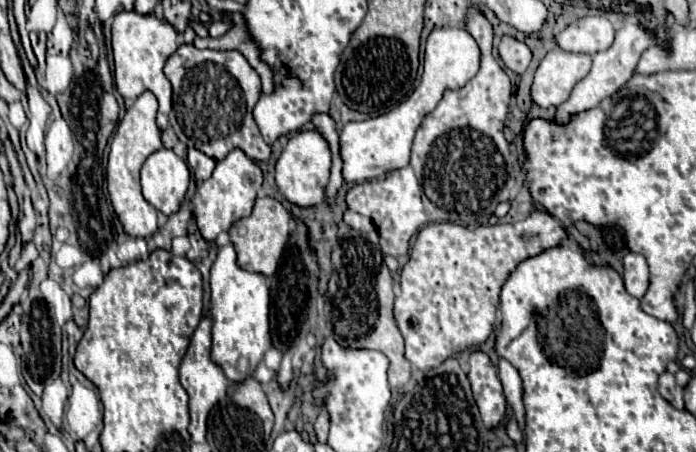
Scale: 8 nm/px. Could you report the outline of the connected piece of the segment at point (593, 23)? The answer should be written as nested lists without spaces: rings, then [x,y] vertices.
[[[583,17],[557,33],[555,43],[567,53],[595,55],[597,51],[611,47],[613,25],[605,17]]]

